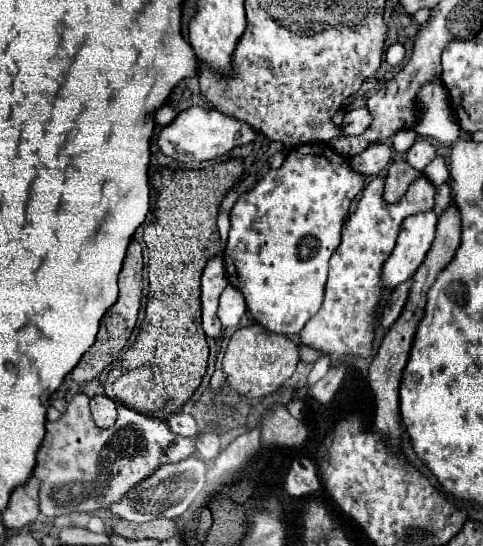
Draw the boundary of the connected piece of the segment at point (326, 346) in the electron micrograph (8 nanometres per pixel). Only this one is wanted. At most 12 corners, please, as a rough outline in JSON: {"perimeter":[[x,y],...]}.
{"perimeter":[[415,180],[395,204],[365,186],[299,332],[331,362],[371,356],[383,264],[401,222],[433,208]]}

